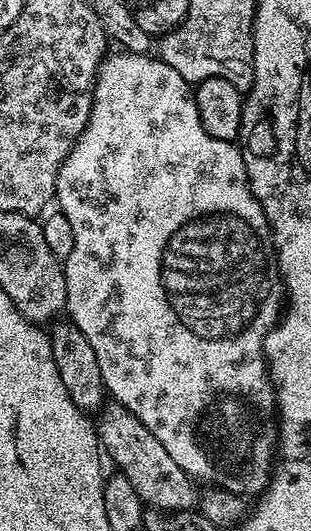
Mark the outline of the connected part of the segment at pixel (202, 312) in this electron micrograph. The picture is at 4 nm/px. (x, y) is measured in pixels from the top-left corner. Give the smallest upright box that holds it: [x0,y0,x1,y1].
[54,50,284,498]

